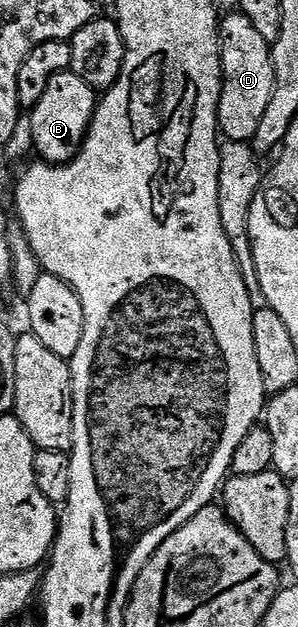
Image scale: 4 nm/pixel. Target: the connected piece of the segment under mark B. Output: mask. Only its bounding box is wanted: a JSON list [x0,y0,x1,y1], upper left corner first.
[31,69,98,165]

